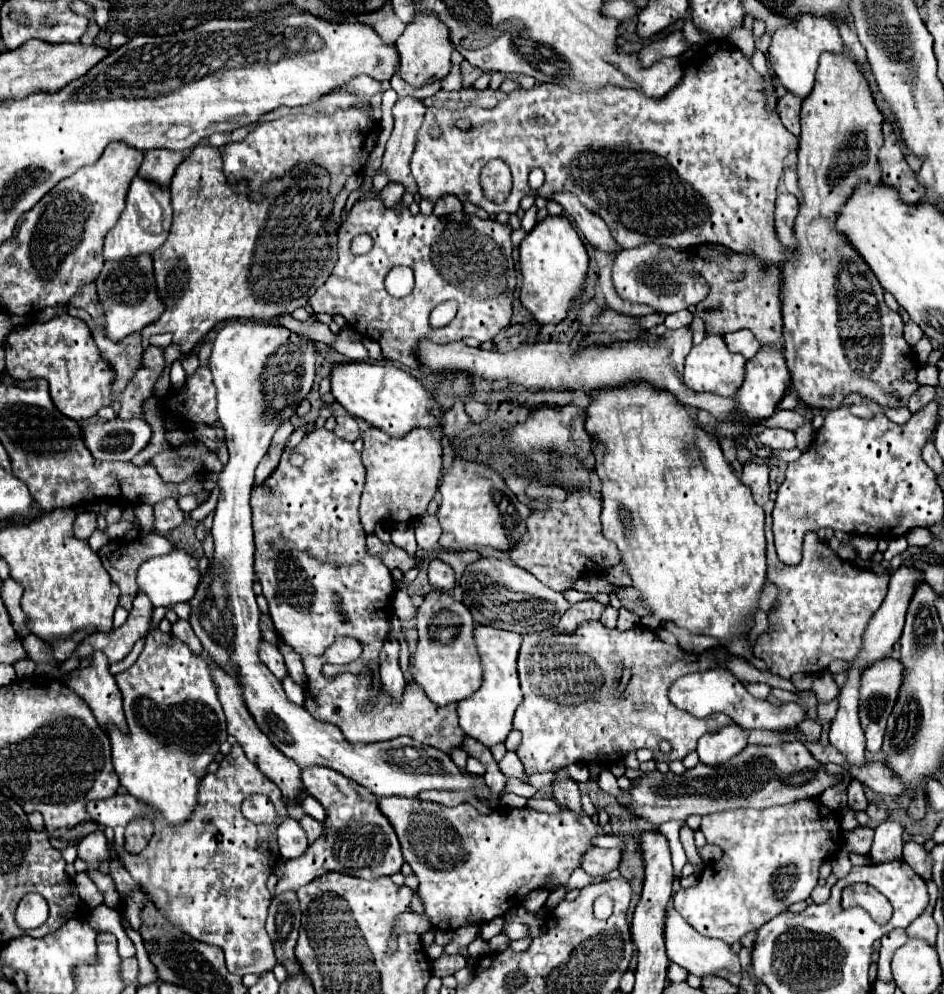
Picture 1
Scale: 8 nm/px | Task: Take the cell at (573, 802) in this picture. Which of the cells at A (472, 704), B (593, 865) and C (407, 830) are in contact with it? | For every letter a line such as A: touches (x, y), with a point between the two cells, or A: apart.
A: apart
B: apart
C: touches (571, 809)

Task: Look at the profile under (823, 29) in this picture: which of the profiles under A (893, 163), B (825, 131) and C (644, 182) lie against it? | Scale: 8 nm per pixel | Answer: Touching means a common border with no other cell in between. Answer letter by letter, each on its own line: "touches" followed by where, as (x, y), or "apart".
A: apart
B: touches (817, 67)
C: touches (774, 75)

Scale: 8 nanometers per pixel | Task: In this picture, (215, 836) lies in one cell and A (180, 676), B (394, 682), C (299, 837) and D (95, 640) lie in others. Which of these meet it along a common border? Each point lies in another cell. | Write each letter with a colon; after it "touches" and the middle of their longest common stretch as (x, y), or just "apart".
A: touches (158, 811)
B: apart
C: touches (276, 838)
D: apart

